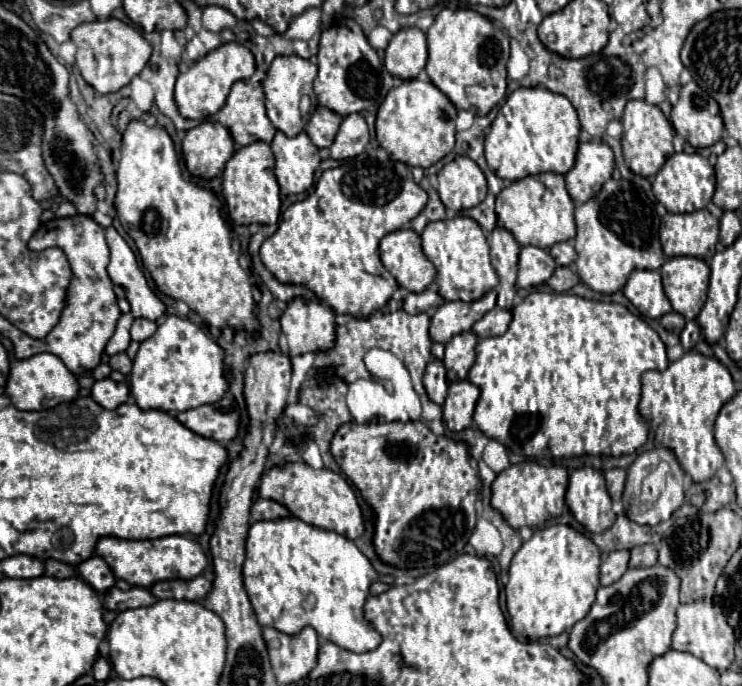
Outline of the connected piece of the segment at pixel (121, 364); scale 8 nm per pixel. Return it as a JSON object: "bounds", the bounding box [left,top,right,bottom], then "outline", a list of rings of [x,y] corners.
{"bounds":[110,353,132,375],"outline":[[[118,353],[118,355],[110,357],[110,367],[116,369],[116,371],[120,371],[122,375],[128,375],[130,369],[132,369],[132,361],[128,359],[126,353]]]}

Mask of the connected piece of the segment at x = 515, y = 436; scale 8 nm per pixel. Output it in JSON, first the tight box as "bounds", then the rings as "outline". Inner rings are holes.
{"bounds":[468,293,668,457],"outline":[[[530,293],[522,303],[512,309],[512,323],[508,331],[500,337],[482,339],[476,345],[476,363],[468,373],[468,381],[480,389],[480,397],[474,411],[474,421],[478,429],[488,437],[500,441],[508,451],[524,457],[580,457],[580,455],[606,455],[606,457],[620,457],[638,451],[648,439],[648,423],[638,413],[640,401],[640,375],[648,369],[664,371],[668,367],[666,345],[660,341],[658,333],[650,329],[640,317],[632,315],[626,307],[618,303],[604,303],[604,301],[588,301],[570,293]]]}

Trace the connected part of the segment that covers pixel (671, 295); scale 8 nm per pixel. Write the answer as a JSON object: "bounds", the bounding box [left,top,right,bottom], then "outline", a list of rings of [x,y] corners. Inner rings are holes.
{"bounds":[660,257,710,321],"outline":[[[672,257],[668,259],[662,267],[660,267],[660,275],[662,275],[662,285],[664,285],[664,293],[672,303],[672,309],[680,315],[686,317],[686,321],[692,321],[698,317],[700,309],[706,303],[706,291],[708,291],[708,277],[710,277],[710,269],[708,265],[698,259],[698,257]]]}

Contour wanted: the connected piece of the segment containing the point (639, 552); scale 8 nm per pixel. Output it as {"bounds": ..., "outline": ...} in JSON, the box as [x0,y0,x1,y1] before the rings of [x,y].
{"bounds":[628,545,656,567],"outline":[[[640,545],[640,547],[634,547],[630,551],[630,561],[628,561],[628,567],[652,567],[656,565],[656,549],[654,545]]]}

